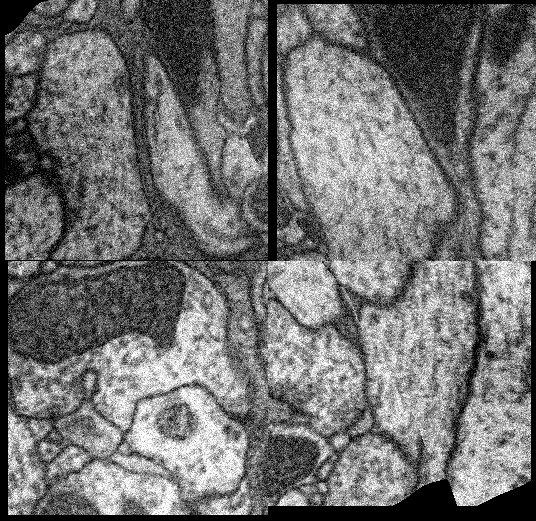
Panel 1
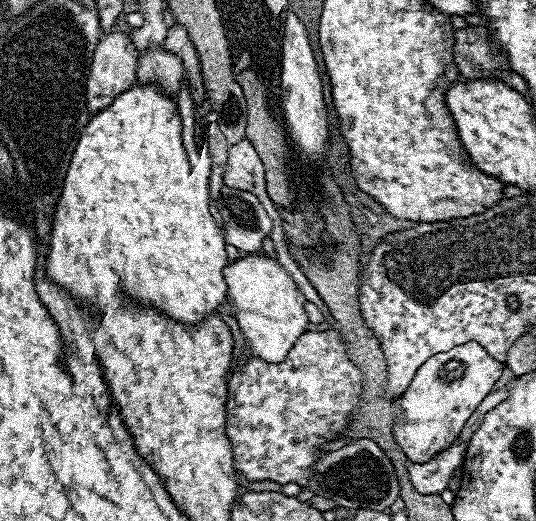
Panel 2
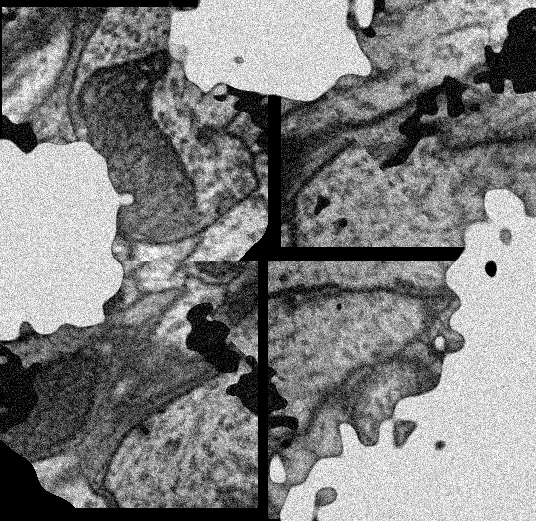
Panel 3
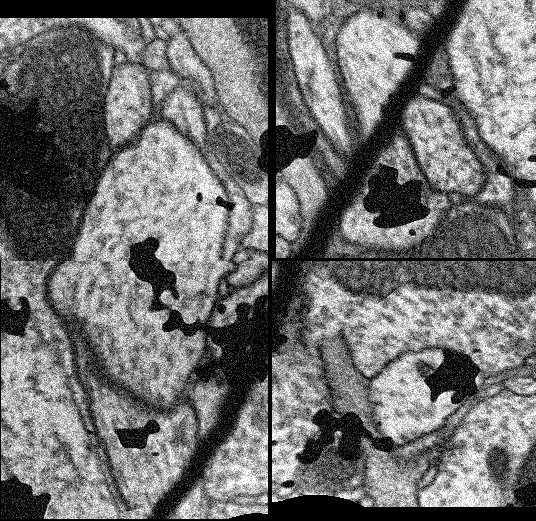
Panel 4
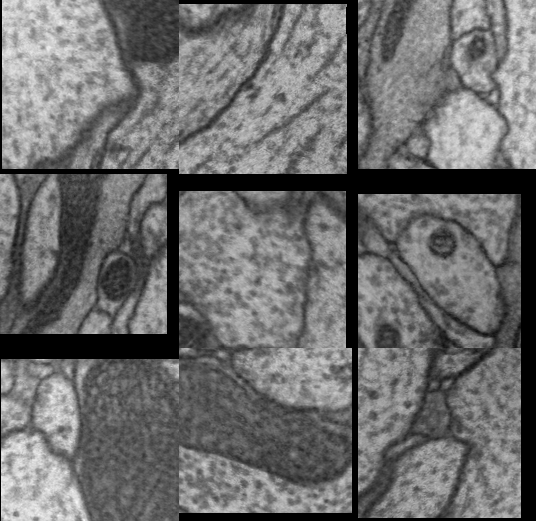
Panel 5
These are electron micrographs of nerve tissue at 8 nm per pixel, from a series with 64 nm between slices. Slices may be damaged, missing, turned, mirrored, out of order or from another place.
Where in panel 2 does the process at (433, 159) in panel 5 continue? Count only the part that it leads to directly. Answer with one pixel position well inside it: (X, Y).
(265, 295)

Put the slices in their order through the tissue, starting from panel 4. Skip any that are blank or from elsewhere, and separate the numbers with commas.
4, 5, 2, 1, 3

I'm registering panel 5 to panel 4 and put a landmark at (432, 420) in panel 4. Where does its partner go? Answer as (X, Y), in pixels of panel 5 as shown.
(445, 301)

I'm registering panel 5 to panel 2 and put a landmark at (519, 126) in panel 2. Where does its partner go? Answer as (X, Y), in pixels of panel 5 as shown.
(392, 486)

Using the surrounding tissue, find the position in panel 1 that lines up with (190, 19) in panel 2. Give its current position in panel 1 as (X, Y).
(239, 14)

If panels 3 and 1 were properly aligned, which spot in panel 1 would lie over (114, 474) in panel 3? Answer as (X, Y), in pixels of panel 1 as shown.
(103, 36)

